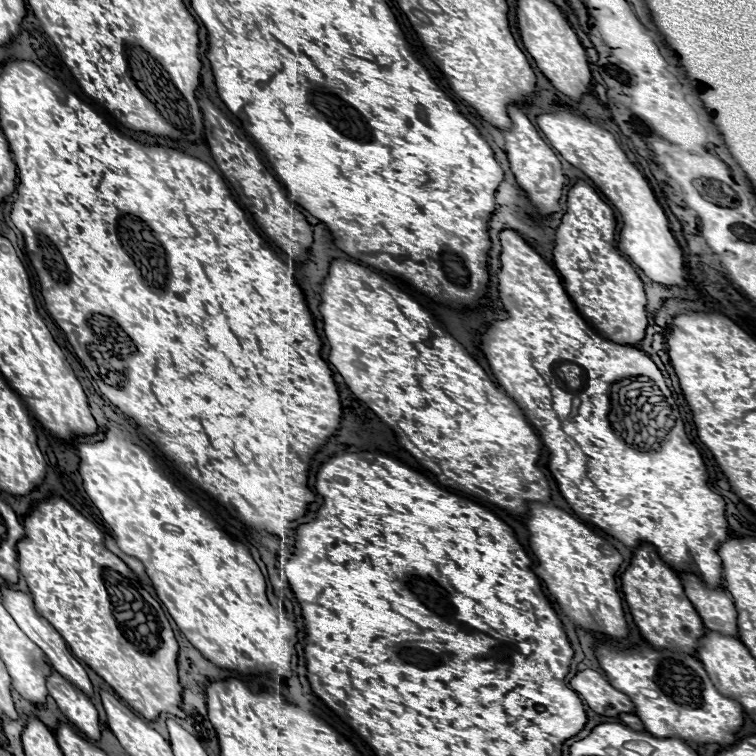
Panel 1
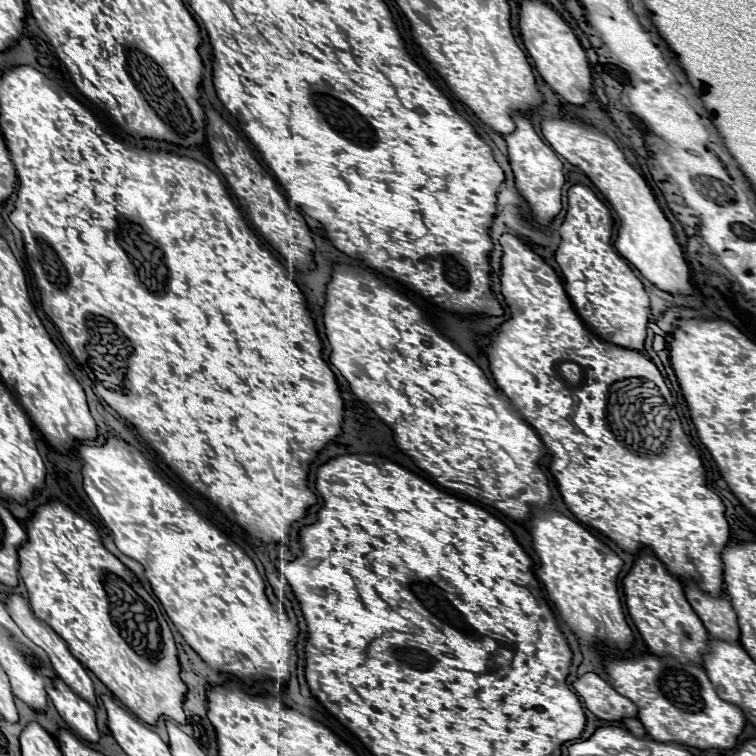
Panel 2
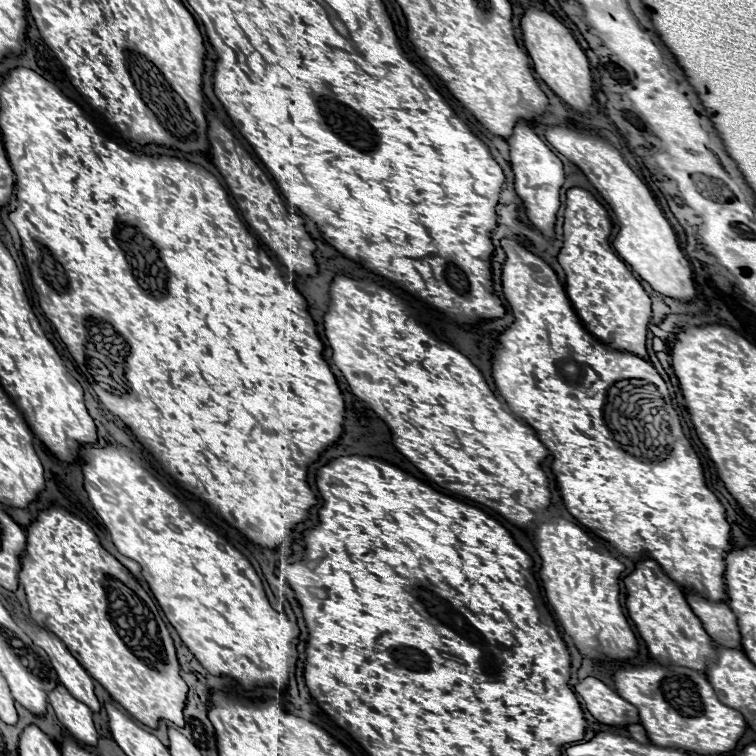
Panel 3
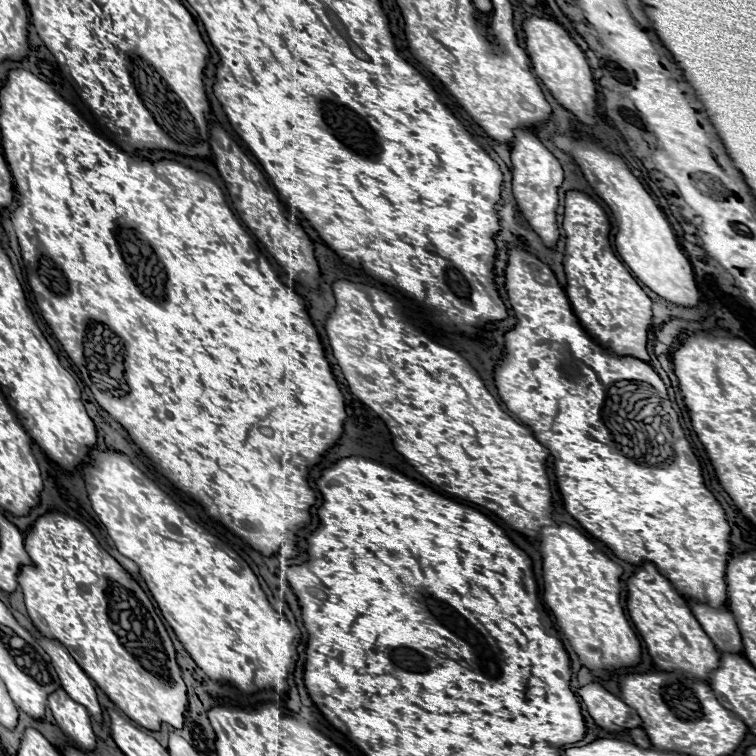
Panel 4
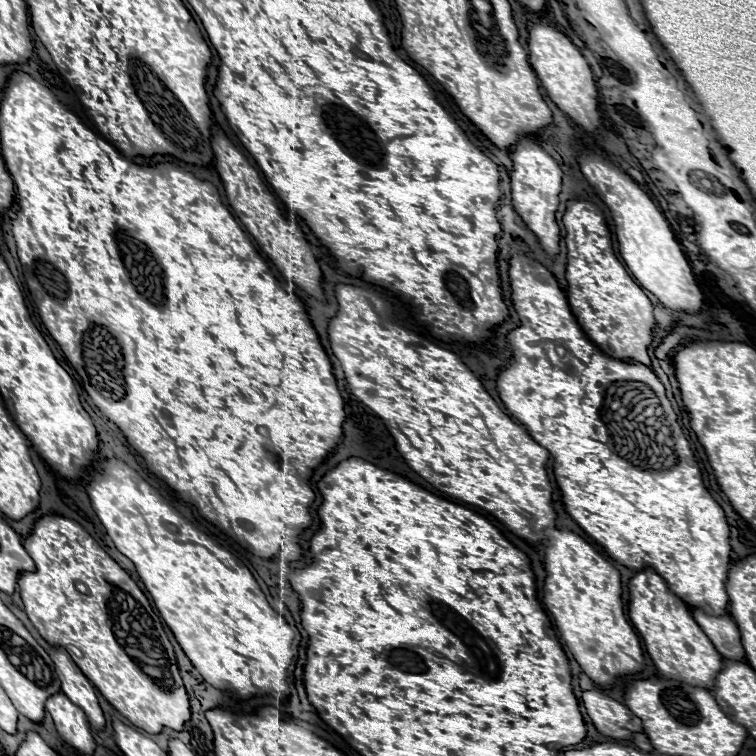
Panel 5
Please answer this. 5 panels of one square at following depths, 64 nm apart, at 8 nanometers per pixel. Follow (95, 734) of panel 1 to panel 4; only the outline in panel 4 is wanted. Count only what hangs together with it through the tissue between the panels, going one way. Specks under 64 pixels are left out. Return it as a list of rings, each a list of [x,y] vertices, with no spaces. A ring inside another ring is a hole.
[[[62,688],[52,692],[48,698],[48,706],[54,714],[58,728],[80,748],[94,750],[96,736],[92,732],[90,714],[82,704],[76,704]]]

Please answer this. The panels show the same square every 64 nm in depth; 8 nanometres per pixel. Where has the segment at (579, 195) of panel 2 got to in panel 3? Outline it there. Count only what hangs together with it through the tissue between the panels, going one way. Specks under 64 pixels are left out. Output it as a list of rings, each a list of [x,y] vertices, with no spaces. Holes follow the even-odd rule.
[[[570,188],[566,192],[564,246],[558,254],[558,262],[566,272],[566,294],[584,326],[598,340],[614,350],[630,352],[646,360],[646,332],[652,316],[650,296],[614,254],[608,240],[610,230],[612,222],[606,208],[590,192],[582,188]]]

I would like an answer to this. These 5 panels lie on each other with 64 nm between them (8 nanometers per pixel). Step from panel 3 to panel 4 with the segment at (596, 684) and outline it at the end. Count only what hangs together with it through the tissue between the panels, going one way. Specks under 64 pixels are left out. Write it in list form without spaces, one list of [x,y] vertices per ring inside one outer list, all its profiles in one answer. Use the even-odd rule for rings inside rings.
[[[592,682],[588,686],[582,686],[578,694],[584,700],[588,714],[606,732],[620,734],[624,730],[642,726],[642,720],[638,718],[638,714],[634,714],[634,708],[626,706],[622,700],[604,690],[600,684]]]

